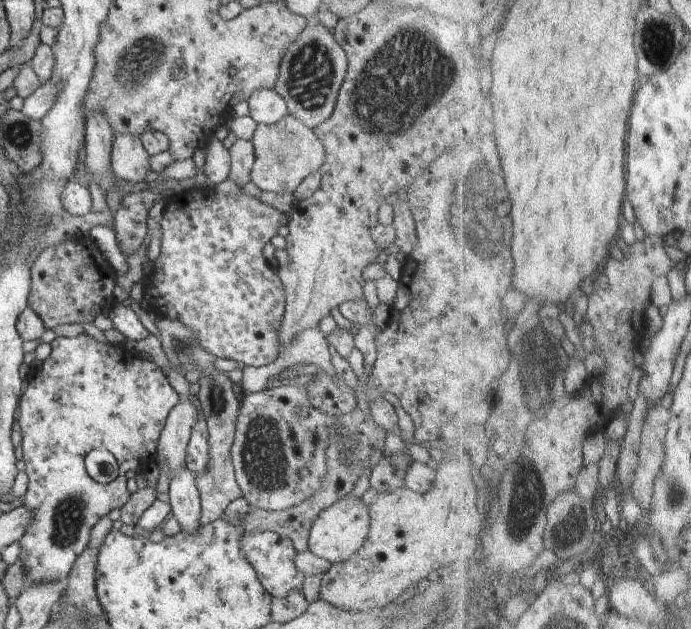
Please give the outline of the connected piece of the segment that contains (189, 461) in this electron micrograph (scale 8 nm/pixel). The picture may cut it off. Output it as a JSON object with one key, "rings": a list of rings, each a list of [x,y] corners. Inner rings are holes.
{"rings":[[[200,409],[198,410],[198,414],[200,414],[200,416],[193,426],[192,434],[189,438],[185,466],[192,472],[202,473],[208,469],[209,430],[207,420]]]}

